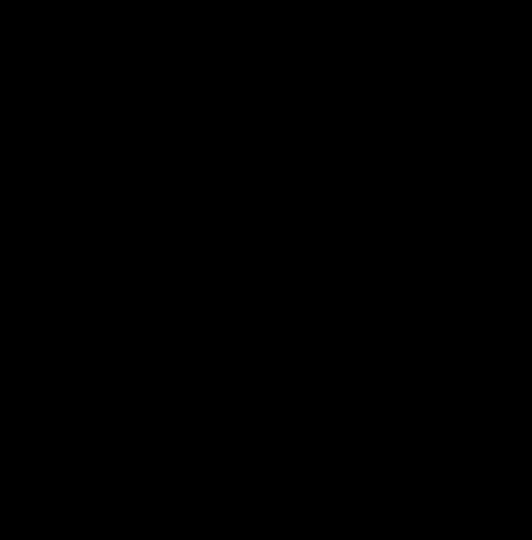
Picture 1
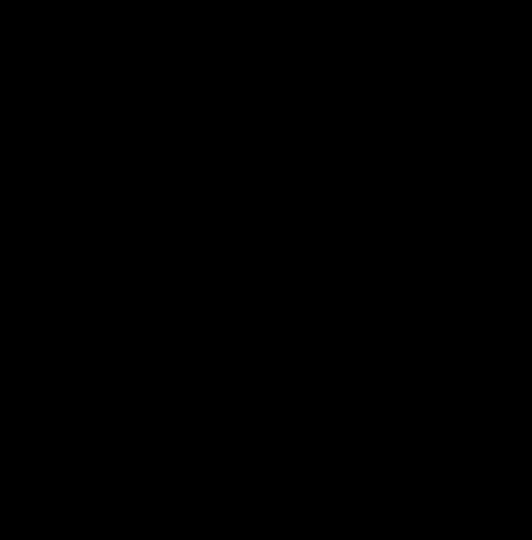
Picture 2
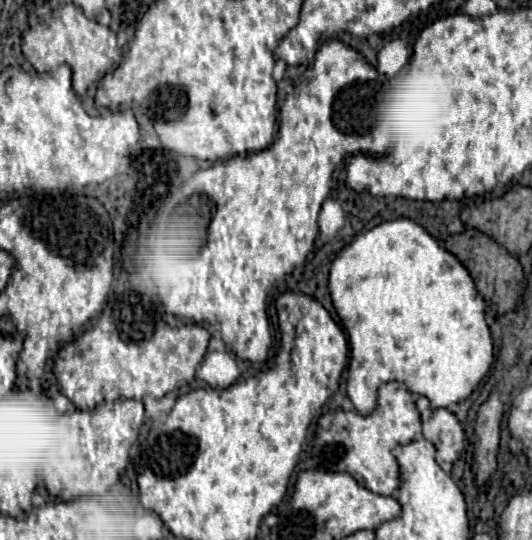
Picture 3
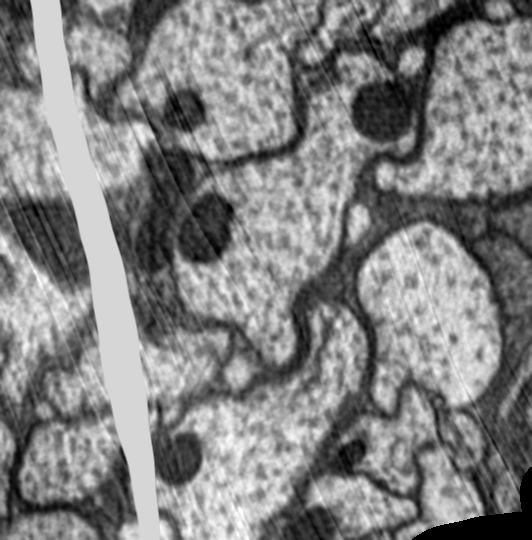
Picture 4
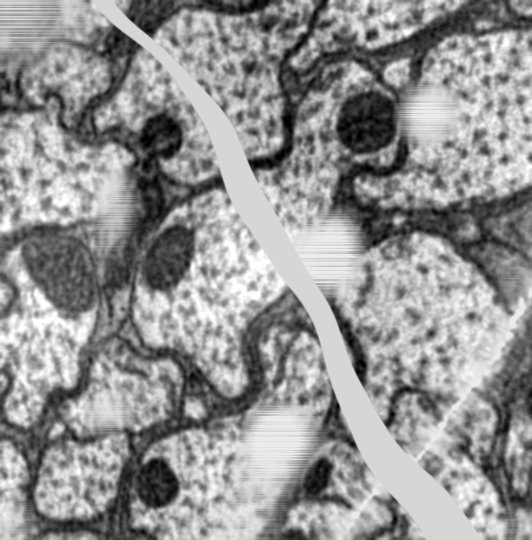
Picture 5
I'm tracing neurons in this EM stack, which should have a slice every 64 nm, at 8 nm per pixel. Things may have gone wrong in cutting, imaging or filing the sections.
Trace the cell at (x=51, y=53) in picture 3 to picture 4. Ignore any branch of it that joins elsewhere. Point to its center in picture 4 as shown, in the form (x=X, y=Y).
(x=104, y=56)

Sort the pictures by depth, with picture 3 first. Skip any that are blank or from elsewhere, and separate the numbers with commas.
3, 4, 5

